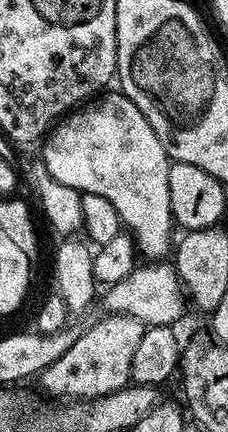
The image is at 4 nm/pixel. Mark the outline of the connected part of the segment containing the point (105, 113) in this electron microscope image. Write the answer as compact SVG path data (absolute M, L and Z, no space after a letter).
M120 92L108 94L70 113L54 125L43 142L43 161L47 172L51 172L59 184L67 184L67 188L75 188L82 194L98 194L111 200L111 204L115 204L115 212L121 218L122 227L128 231L136 245L138 255L145 257L146 254L146 259L161 260L166 257L165 253L170 253L169 233L175 230L173 214L169 211L171 200L167 184L171 159L137 105Z

